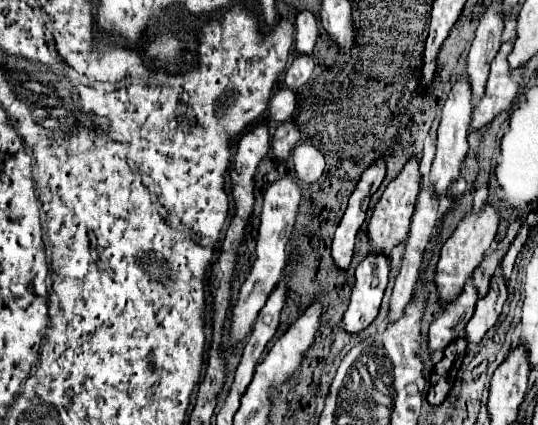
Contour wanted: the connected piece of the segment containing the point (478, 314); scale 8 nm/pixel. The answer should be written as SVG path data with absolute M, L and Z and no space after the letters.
M496 269L494 277L490 279L490 289L484 299L476 303L476 311L466 325L466 339L470 343L480 343L490 327L496 325L502 305L506 301L506 281L502 277L502 269Z

